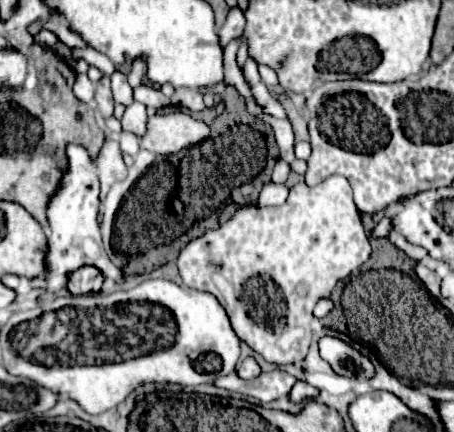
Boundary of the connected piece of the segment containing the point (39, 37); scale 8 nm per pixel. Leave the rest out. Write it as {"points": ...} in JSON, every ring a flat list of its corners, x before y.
{"points":[[42,29,37,35,34,36,34,41,42,47,52,48,58,42,58,37,55,33]]}

